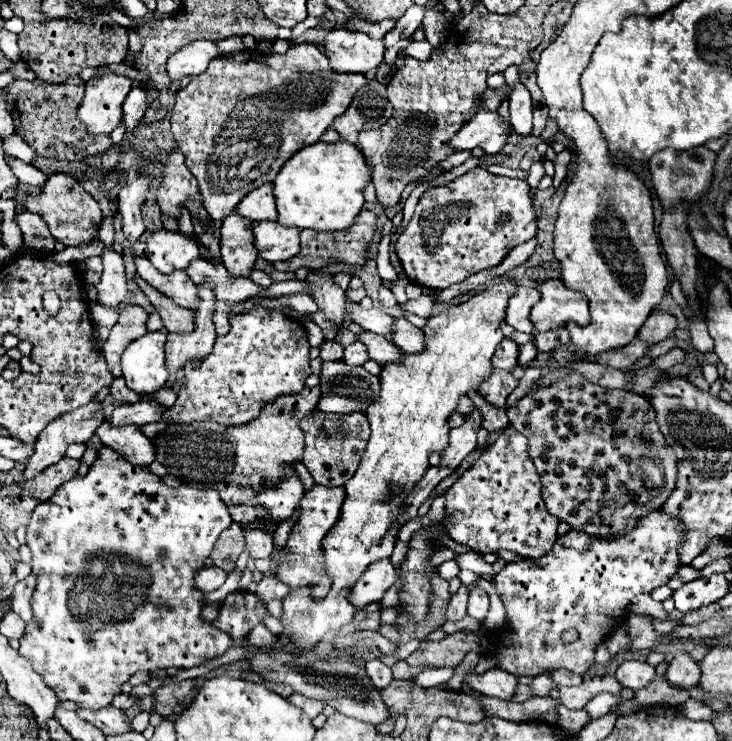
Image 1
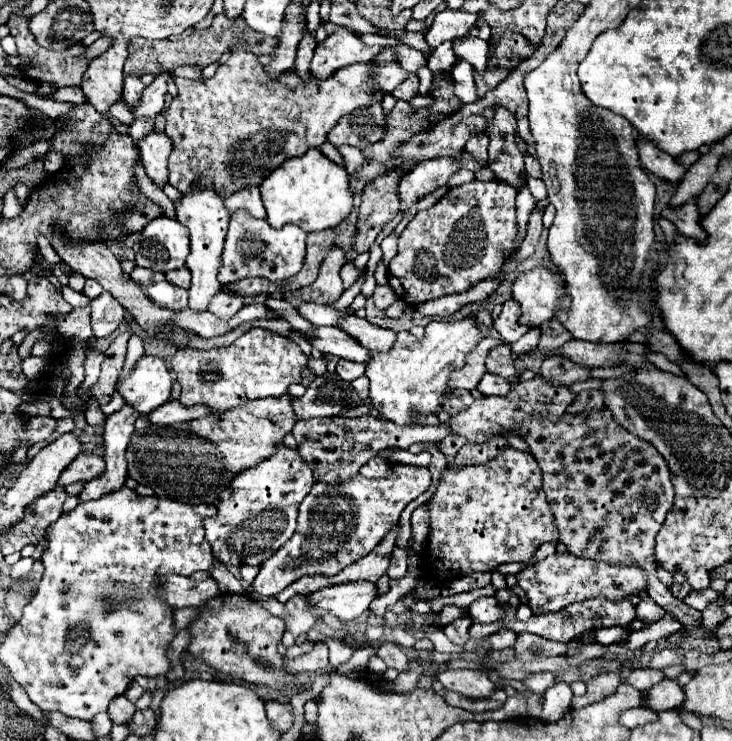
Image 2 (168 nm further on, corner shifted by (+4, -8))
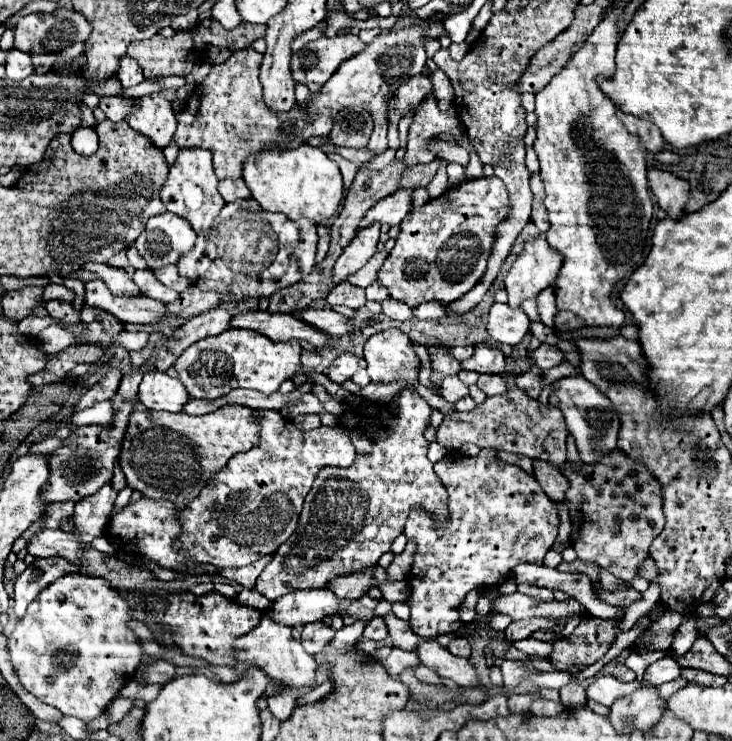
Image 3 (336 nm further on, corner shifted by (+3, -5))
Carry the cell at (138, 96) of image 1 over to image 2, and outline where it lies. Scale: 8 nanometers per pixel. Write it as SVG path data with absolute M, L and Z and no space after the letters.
M127 76L125 78L125 84L123 84L123 100L127 102L129 108L135 108L137 102L141 100L141 94L143 94L143 84L137 76Z

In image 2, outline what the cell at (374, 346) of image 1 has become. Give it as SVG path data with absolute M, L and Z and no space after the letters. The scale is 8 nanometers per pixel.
M315 328L315 334L311 334L309 340L319 352L333 354L351 362L367 364L371 358L371 352L341 328Z

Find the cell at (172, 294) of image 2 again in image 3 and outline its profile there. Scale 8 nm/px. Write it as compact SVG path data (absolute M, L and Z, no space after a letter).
M136 275L136 277L132 277L134 281L136 281L136 285L138 285L138 289L142 291L142 295L146 295L146 297L150 297L150 299L156 299L156 301L162 301L162 303L166 303L166 301L176 301L178 299L178 291L168 289L168 287L164 287L154 275Z

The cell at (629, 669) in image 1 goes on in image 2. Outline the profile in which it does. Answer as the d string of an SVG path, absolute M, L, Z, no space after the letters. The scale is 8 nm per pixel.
M635 668L635 670L631 670L631 674L629 674L629 678L627 678L625 682L631 684L633 688L637 688L639 692L647 692L653 684L661 682L661 678L665 678L661 670L653 670L653 668Z

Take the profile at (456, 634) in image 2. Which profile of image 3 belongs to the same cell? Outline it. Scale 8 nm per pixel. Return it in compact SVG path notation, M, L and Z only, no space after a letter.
M458 637L458 639L452 639L450 645L448 645L448 651L452 655L458 655L458 657L464 657L468 659L470 657L470 641L466 637Z

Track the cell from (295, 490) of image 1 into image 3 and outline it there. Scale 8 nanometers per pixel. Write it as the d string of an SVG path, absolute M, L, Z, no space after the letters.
M254 411L252 417L260 425L260 441L254 449L234 455L226 467L222 467L208 485L200 491L200 495L190 501L190 505L180 513L182 533L174 541L174 549L182 549L186 557L196 563L214 565L218 569L224 567L244 567L252 565L264 555L272 555L296 529L298 517L302 511L304 497L308 495L318 471L326 465L346 467L352 465L356 457L356 449L350 441L348 429L336 427L318 427L314 431L300 431L292 421L284 419L278 411Z

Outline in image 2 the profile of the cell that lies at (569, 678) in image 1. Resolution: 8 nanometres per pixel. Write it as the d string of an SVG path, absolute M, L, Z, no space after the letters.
M539 672L539 674L531 674L529 678L523 680L527 688L531 688L535 694L545 694L553 684L555 684L555 676L549 672Z

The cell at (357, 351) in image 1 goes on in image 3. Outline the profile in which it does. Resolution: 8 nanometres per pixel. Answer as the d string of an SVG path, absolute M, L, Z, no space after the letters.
M342 353L334 359L334 363L328 367L328 373L326 377L334 383L344 383L346 379L350 379L356 371L364 369L366 367L366 361L356 357L356 355L348 355L348 353Z

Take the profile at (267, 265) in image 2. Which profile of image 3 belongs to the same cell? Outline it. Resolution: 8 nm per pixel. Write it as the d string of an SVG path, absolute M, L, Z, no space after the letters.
M238 199L234 203L226 203L220 211L220 217L216 217L210 235L198 235L194 247L186 251L178 261L178 273L186 279L190 279L192 285L200 287L202 291L216 291L220 297L230 297L230 303L242 303L250 299L268 299L276 291L292 287L300 283L314 267L316 257L316 243L318 243L318 231L316 223L310 219L298 219L292 221L288 217L282 217L280 213L268 213L264 211L254 199Z

